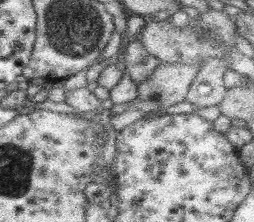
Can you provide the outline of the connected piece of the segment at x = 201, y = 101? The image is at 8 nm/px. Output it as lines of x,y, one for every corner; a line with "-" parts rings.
209,58
189,83
185,101
189,101
195,109
218,105
225,96
223,74
226,71
225,61
219,58

